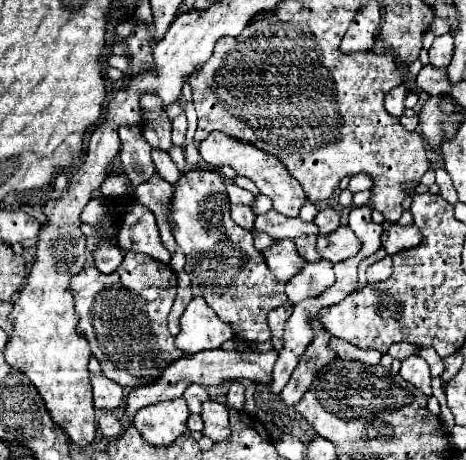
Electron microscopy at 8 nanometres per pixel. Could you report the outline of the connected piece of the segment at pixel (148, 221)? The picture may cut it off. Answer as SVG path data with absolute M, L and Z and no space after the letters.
M131 203L129 211L125 211L119 241L125 251L141 251L161 263L169 263L171 259L169 251L161 243L155 215L139 203Z

